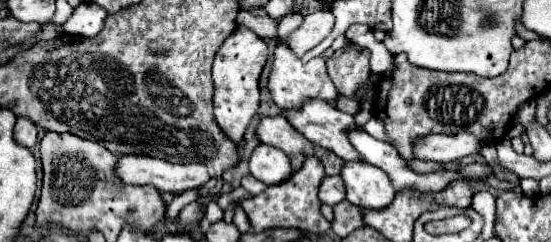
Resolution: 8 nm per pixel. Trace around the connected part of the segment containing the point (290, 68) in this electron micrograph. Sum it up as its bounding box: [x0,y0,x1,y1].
[268,41,338,109]

